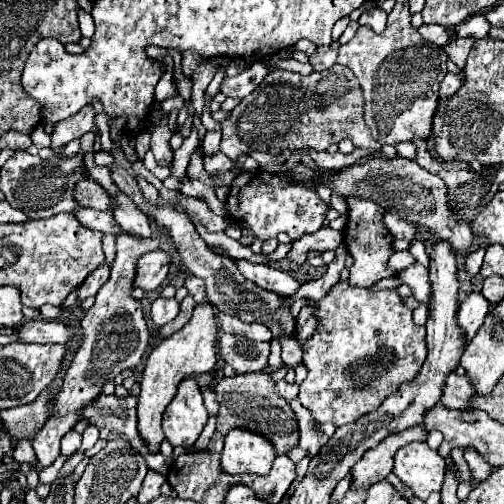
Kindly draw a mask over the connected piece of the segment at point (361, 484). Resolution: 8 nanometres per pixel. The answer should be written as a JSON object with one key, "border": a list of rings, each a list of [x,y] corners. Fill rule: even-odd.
{"border":[[[422,424],[398,434],[390,434],[376,448],[368,450],[366,456],[362,456],[362,460],[352,468],[352,476],[354,476],[352,488],[366,488],[370,484],[376,484],[378,480],[384,480],[392,472],[394,454],[398,452],[398,448],[410,442],[426,442],[426,438],[428,432],[426,428],[422,428]]]}

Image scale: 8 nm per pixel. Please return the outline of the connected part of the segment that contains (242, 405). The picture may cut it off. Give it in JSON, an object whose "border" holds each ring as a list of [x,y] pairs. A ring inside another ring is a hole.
{"border":[[[252,372],[252,374],[236,374],[234,378],[222,378],[216,386],[218,394],[218,426],[216,430],[226,436],[232,428],[252,430],[266,436],[274,448],[276,456],[284,456],[298,444],[298,420],[290,408],[290,404],[280,398],[274,390],[274,382],[266,372]]]}

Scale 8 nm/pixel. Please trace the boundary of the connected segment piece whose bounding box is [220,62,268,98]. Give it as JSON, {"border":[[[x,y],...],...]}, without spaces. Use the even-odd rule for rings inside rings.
{"border":[[[254,62],[250,70],[244,70],[242,74],[234,78],[224,78],[224,82],[220,84],[220,92],[230,98],[246,98],[248,94],[252,94],[258,88],[258,84],[264,80],[266,74],[268,70],[264,68],[264,64]]]}

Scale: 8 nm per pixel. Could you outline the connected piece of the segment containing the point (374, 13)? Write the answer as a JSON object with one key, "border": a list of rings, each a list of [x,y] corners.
{"border":[[[368,10],[368,12],[364,12],[360,16],[358,24],[360,26],[368,24],[370,28],[374,28],[374,32],[380,32],[380,28],[386,26],[386,12],[382,12],[382,10]]]}

